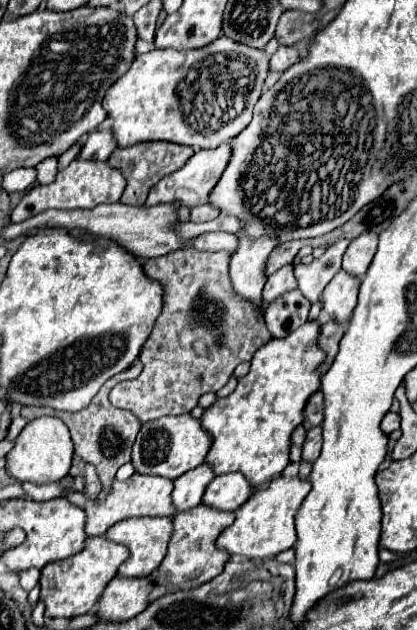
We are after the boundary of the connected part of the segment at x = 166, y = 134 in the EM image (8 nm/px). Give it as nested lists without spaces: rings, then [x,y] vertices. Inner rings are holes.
[[[219,37],[211,45],[191,51],[155,49],[135,57],[129,71],[107,91],[103,109],[113,119],[111,129],[117,147],[131,147],[141,141],[171,141],[209,149],[227,143],[249,125],[267,73],[269,59],[261,49],[239,45],[229,37]],[[181,87],[195,87],[195,127],[181,107]]]

